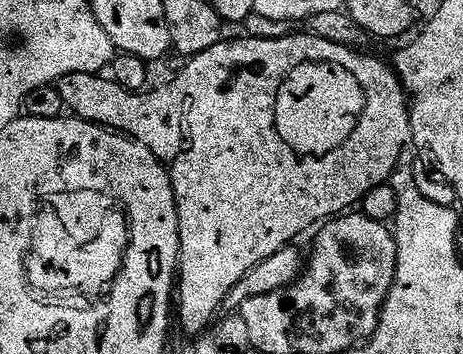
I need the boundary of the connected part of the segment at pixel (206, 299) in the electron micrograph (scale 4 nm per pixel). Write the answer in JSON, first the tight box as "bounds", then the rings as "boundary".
{"bounds":[56,32,412,335],"boundary":[[[309,32],[286,34],[283,38],[234,38],[231,42],[223,40],[216,43],[212,48],[208,48],[208,52],[193,55],[187,61],[190,63],[167,86],[162,86],[159,90],[153,90],[153,88],[145,92],[125,90],[119,82],[109,77],[84,72],[72,72],[56,84],[66,110],[71,115],[82,118],[85,122],[94,122],[97,126],[105,126],[115,132],[121,132],[135,140],[144,140],[151,152],[162,163],[168,164],[170,183],[174,189],[178,209],[176,312],[177,315],[179,312],[182,316],[180,325],[187,335],[207,333],[208,327],[222,310],[222,301],[228,296],[228,292],[236,284],[240,284],[240,280],[244,280],[244,272],[260,264],[260,260],[268,260],[268,256],[280,252],[280,248],[291,245],[298,240],[294,238],[300,237],[309,226],[317,227],[357,207],[374,188],[389,183],[393,179],[400,156],[407,153],[412,142],[410,103],[401,80],[394,73],[393,65],[389,61],[381,62],[380,59],[366,53],[370,52],[341,46],[318,38]]]}

